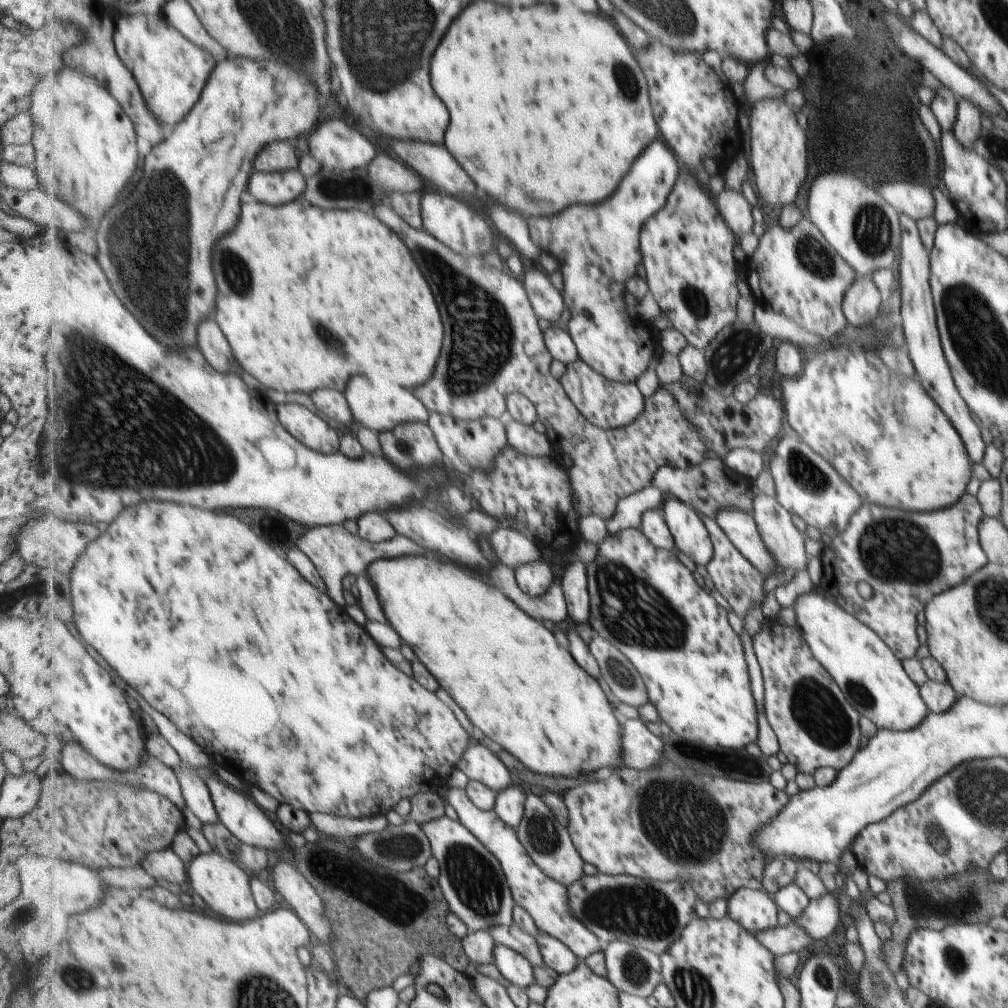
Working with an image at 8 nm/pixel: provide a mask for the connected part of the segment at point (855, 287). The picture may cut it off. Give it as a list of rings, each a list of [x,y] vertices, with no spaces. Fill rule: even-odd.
[[[868,275],[859,277],[851,284],[843,297],[843,314],[851,326],[870,324],[877,316],[883,298]]]

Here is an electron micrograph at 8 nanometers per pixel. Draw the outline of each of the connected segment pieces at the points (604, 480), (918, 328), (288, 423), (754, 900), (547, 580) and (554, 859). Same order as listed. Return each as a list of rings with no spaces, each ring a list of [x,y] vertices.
[[[385,202],[375,208],[375,214],[407,238],[407,246],[415,250],[415,260],[423,274],[427,274],[427,282],[431,282],[431,290],[435,290],[435,298],[439,298],[439,308],[443,310],[447,342],[443,346],[443,358],[439,358],[439,370],[435,370],[431,380],[413,390],[431,414],[451,414],[455,398],[463,396],[475,404],[481,402],[479,398],[487,398],[481,404],[487,404],[489,412],[493,408],[496,419],[506,420],[510,415],[510,394],[524,394],[537,407],[540,419],[545,420],[549,440],[573,460],[573,466],[567,471],[573,482],[576,506],[583,502],[583,510],[578,511],[585,516],[595,514],[606,521],[615,516],[619,500],[651,485],[659,468],[669,465],[688,469],[706,460],[709,447],[695,430],[694,423],[682,413],[677,399],[665,388],[645,398],[643,412],[631,424],[610,429],[593,425],[573,404],[562,382],[551,374],[551,362],[555,358],[547,348],[545,333],[541,332],[538,314],[522,278],[515,277],[506,268],[501,271],[479,257],[462,257],[433,238],[429,231],[419,232],[409,226]]]
[[[899,213],[899,222],[902,226],[902,253],[899,254],[899,286],[900,286],[900,317],[902,322],[899,324],[902,333],[904,334],[904,346],[911,359],[916,376],[919,377],[922,386],[925,388],[927,394],[931,394],[931,398],[935,398],[935,402],[939,402],[939,406],[943,406],[943,410],[947,410],[947,418],[951,418],[951,422],[955,422],[955,426],[959,426],[959,434],[963,434],[962,442],[967,442],[966,450],[971,450],[971,462],[980,463],[982,461],[985,447],[981,441],[981,432],[971,419],[969,414],[970,409],[966,405],[966,401],[958,393],[957,387],[954,385],[953,374],[946,361],[945,352],[942,350],[941,339],[938,335],[937,315],[934,311],[933,291],[930,289],[930,262],[929,252],[923,246],[916,221],[906,214]]]
[[[279,404],[279,418],[295,438],[313,450],[333,454],[340,451],[340,431],[327,420],[299,404]]]
[[[741,888],[727,900],[727,916],[749,932],[775,927],[775,904],[755,889]]]
[[[542,561],[518,566],[514,576],[519,588],[533,598],[542,597],[558,578],[558,575]]]
[[[528,794],[526,811],[517,831],[521,842],[527,847],[534,861],[546,875],[566,887],[575,884],[584,875],[584,860],[582,854],[579,854],[578,847],[575,846],[574,839],[571,838],[568,827],[555,816],[554,810],[542,796]]]

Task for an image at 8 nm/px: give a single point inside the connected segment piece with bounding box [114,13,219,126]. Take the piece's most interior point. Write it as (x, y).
(172, 71)

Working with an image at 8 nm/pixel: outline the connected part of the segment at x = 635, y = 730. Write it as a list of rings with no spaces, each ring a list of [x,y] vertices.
[[[641,718],[622,722],[622,763],[643,770],[655,766],[663,754],[663,740],[655,736]]]

